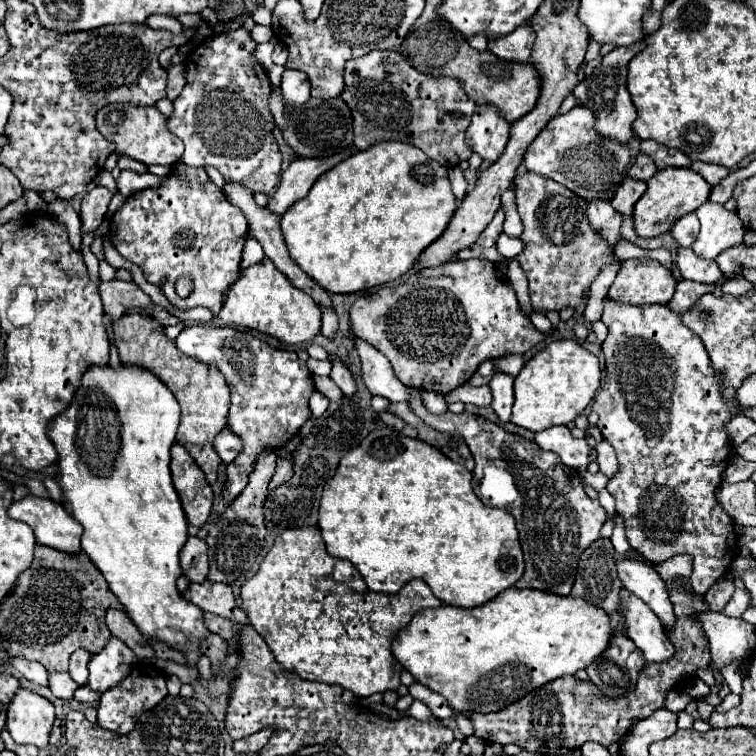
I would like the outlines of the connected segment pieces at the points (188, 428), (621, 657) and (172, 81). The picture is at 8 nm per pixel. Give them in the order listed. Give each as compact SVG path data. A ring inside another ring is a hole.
M128 313L122 315L112 323L114 327L114 345L118 347L120 361L124 365L140 365L152 373L156 373L162 383L168 385L168 389L174 393L174 397L180 403L182 409L182 421L176 433L176 441L188 449L188 453L194 457L194 461L200 465L200 469L206 473L208 483L216 483L214 487L214 507L212 515L220 515L226 505L222 503L222 481L216 479L216 467L220 463L220 457L216 455L212 441L214 437L226 427L226 415L230 407L230 391L226 385L224 375L218 371L218 367L204 365L198 359L192 359L176 349L174 339L168 339L164 333L164 327L150 315L144 313Z
M614 631L606 651L586 667L590 681L604 697L624 697L636 687L636 679L644 667L642 651L622 633Z
M174 65L168 71L168 89L166 91L168 91L168 99L170 101L174 101L180 95L184 83L186 83L186 79L184 79L184 67L182 65Z

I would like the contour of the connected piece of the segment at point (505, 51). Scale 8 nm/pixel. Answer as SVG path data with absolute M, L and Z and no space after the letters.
M520 25L516 31L512 31L506 37L490 39L488 41L488 51L494 55L506 59L506 61L518 61L518 63L528 63L532 45L534 45L534 31L530 25Z

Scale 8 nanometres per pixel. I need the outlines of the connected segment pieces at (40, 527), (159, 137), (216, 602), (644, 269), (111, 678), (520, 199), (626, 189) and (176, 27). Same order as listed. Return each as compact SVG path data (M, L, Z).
M28 495L22 501L14 501L8 509L8 515L30 525L40 545L58 549L68 555L78 555L78 551L82 551L82 525L72 515L68 515L60 503L52 499Z
M110 103L102 107L96 115L96 125L106 139L116 143L120 153L144 165L174 165L184 151L182 141L168 131L164 115L138 115L138 105L132 103Z
M208 579L204 583L190 583L188 589L182 593L184 599L198 605L202 611L210 611L214 615L220 615L230 621L238 621L240 625L248 625L244 609L236 605L236 599L232 595L230 585L222 583L210 583Z
M630 259L630 261L622 261L622 267L614 283L610 285L608 297L612 301L626 303L626 305L664 305L672 299L674 287L676 281L672 273L666 267L662 267L656 259Z
M110 637L106 647L90 659L88 687L98 693L108 691L130 673L134 663L136 657L130 651L130 647L126 647L126 643L122 643L120 639Z
M522 173L514 177L516 207L524 223L522 241L526 249L518 255L518 261L528 277L528 289L532 307L538 311L560 311L564 307L578 307L582 295L590 289L600 269L614 261L608 243L588 225L588 203L578 199L570 189L560 183L536 175Z
M624 179L624 185L616 191L614 199L612 199L612 207L626 217L632 217L634 213L634 205L636 201L644 195L646 191L646 183L644 181L634 181L634 179Z
M152 15L146 19L146 25L150 25L152 29L170 29L174 33L182 31L182 25L174 17L166 17L166 15Z

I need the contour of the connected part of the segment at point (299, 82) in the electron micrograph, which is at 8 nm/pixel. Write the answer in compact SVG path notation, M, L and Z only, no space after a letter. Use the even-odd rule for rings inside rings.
M286 69L282 73L280 89L282 89L284 101L290 109L296 109L302 103L306 103L306 99L310 99L310 83L308 83L308 75L304 71Z

